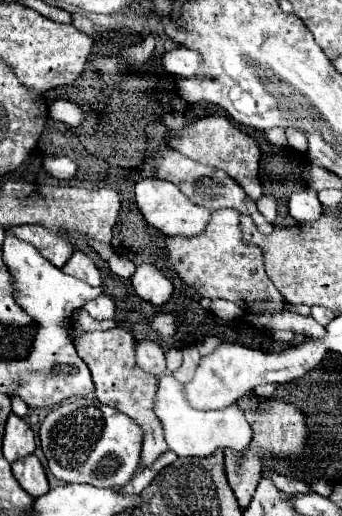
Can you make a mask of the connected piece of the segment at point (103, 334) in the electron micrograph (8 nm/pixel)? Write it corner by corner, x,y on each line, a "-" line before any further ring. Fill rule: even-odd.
108,329
108,331
92,331
92,333
82,333
76,339
76,351
82,357
82,361
90,367
94,385
96,385
96,397
98,401
118,407
118,411
126,413
130,419
134,419
142,431
144,431
144,443
142,443
142,465
148,467
156,457
160,457
168,445
164,441
164,431
162,425
154,413
154,395
158,389
158,379
154,375
144,373
134,359
136,353
136,341
134,337
120,329

